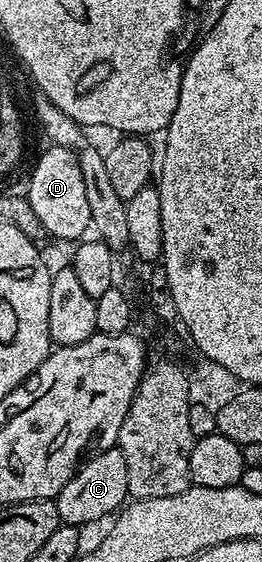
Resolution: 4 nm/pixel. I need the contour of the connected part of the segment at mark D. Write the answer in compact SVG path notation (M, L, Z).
M54 145L48 148L31 171L31 184L28 185L27 191L25 190L25 198L29 201L33 213L37 213L41 225L45 225L47 234L52 240L82 240L91 227L91 218L89 200L85 198L85 177L81 177L76 152Z

